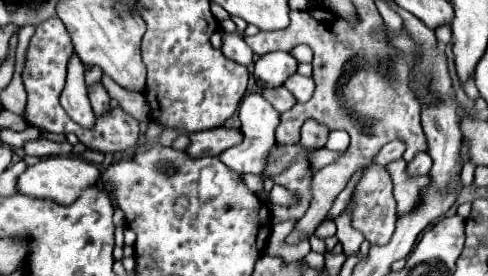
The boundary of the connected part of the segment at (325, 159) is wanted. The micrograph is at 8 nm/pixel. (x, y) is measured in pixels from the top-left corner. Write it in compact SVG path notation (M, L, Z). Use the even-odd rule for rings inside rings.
M318 149L318 151L312 151L308 153L308 163L310 163L310 169L316 173L320 171L322 167L330 165L336 161L336 157L340 157L342 153L334 153L334 151L328 151L328 149Z

